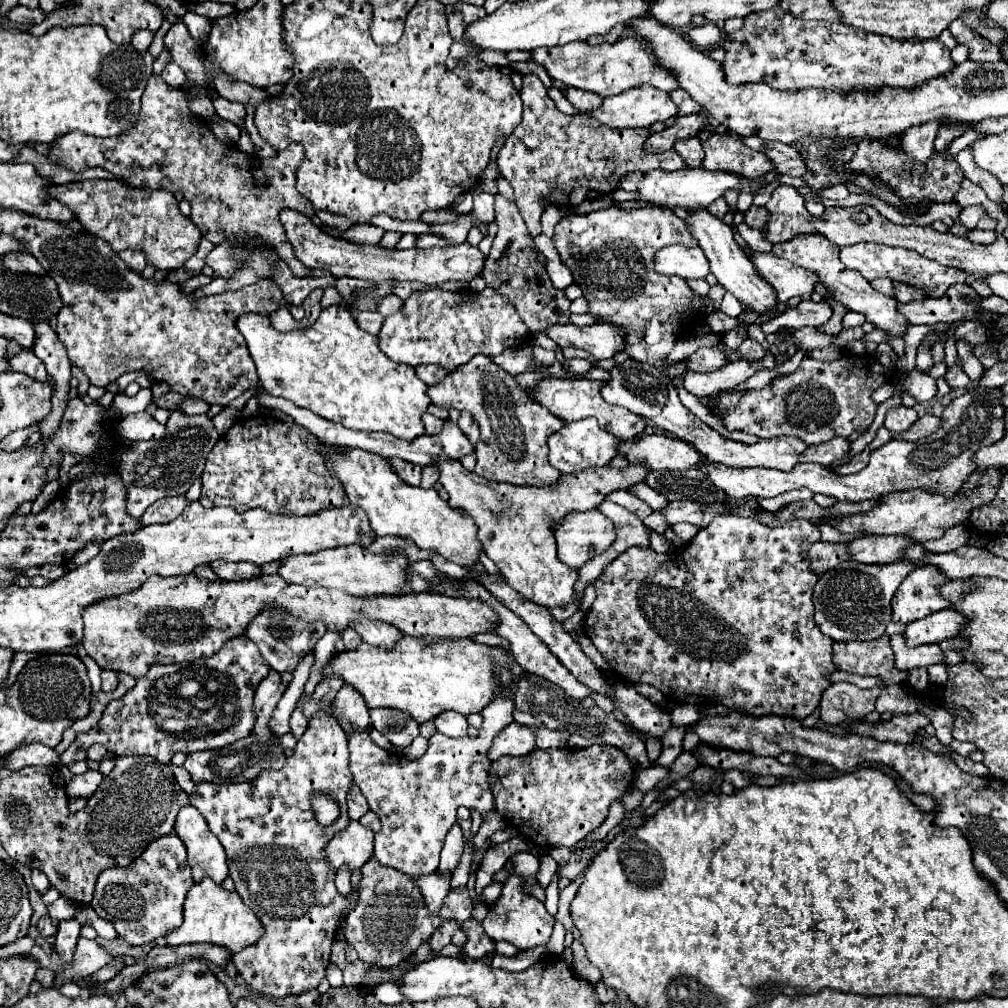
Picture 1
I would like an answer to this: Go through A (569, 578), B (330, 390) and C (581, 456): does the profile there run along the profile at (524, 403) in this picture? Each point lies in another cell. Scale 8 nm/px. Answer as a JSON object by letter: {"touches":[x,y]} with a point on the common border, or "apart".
{"A":{"touches":[514,484]},"B":{"touches":[427,395]},"C":{"touches":[548,450]}}

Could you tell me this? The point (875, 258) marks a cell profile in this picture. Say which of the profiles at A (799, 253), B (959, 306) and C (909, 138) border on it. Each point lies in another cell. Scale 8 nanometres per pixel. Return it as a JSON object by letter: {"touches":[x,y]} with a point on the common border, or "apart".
{"A":{"touches":[851,268]},"B":{"touches":[946,290]},"C":"apart"}

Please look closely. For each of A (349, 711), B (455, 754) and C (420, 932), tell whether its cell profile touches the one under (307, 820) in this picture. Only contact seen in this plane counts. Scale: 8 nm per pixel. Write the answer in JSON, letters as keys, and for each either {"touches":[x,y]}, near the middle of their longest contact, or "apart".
{"A":{"touches":[339,724]},"B":{"touches":[349,760]},"C":{"touches":[358,895]}}

